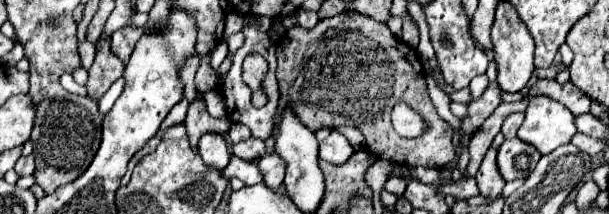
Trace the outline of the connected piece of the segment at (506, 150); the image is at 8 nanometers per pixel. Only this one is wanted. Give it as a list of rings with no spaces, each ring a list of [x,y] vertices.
[[[512,138],[512,140],[504,140],[502,146],[498,148],[496,164],[500,176],[506,182],[510,182],[516,178],[526,178],[532,172],[532,168],[538,164],[538,160],[540,160],[540,152],[534,146],[524,144],[520,138]]]

